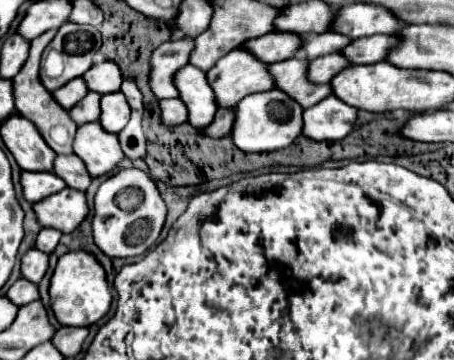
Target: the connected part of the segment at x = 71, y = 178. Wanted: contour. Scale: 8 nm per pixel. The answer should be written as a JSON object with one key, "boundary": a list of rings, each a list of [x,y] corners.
{"boundary":[[[58,155],[54,161],[54,173],[60,175],[70,189],[86,191],[90,185],[90,175],[76,155]]]}

